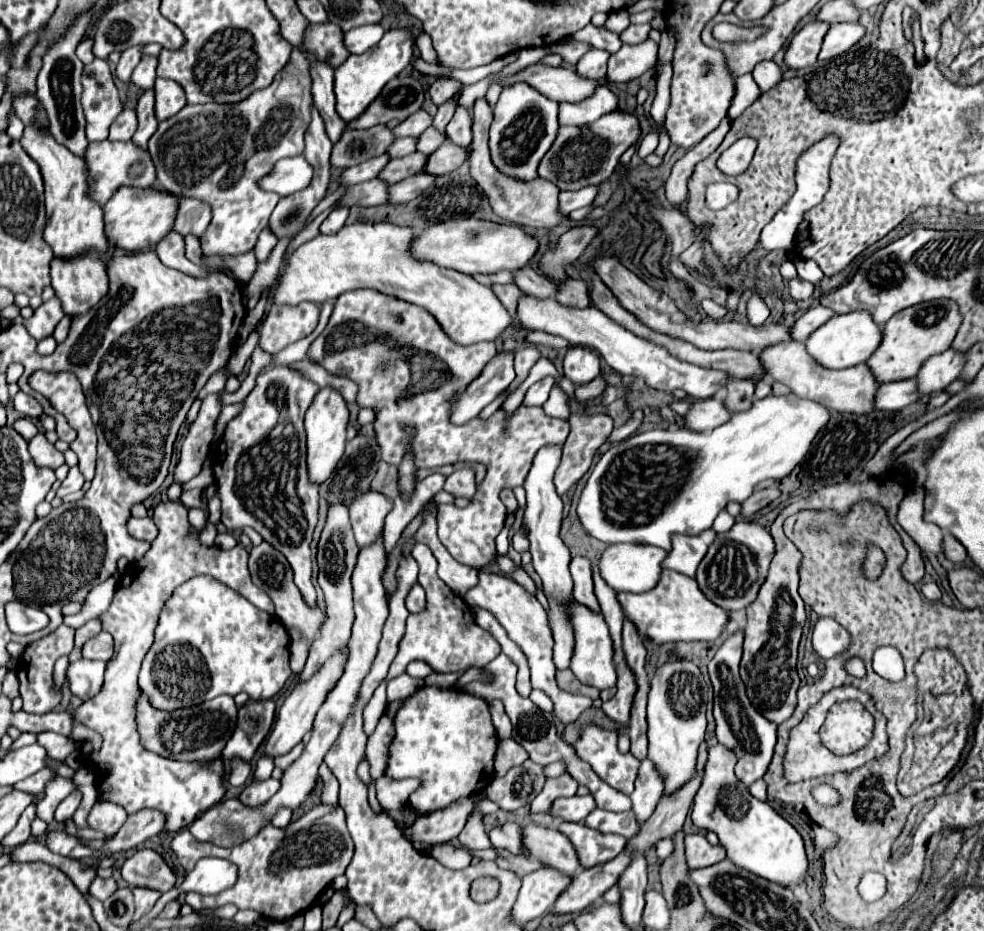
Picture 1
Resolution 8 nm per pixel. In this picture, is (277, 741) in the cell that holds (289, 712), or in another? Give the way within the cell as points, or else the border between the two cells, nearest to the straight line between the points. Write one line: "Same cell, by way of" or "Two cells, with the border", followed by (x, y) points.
Same cell, by way of (282, 740)

